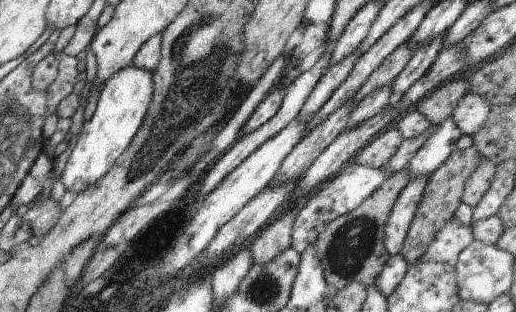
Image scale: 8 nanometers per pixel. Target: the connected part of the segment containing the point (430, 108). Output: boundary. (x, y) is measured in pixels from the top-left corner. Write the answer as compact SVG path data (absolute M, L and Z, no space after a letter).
M448 81L419 100L416 112L426 116L426 120L432 125L438 125L442 120L451 118L456 104L459 104L462 96L468 92L471 92L468 81Z

